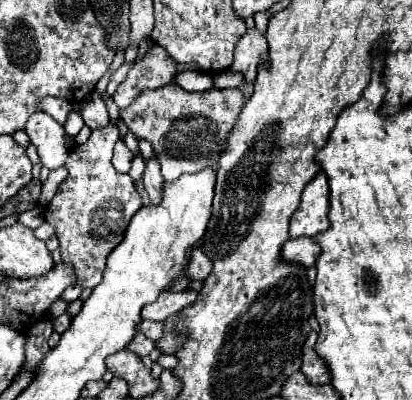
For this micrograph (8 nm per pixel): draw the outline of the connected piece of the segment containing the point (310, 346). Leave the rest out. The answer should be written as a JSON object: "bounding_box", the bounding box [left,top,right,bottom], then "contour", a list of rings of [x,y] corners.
{"bounding_box":[302,332,330,384],"contour":[[[310,332],[302,346],[302,372],[308,378],[310,384],[326,384],[330,382],[330,374],[326,364],[314,354],[314,344],[316,344],[316,332]]]}

